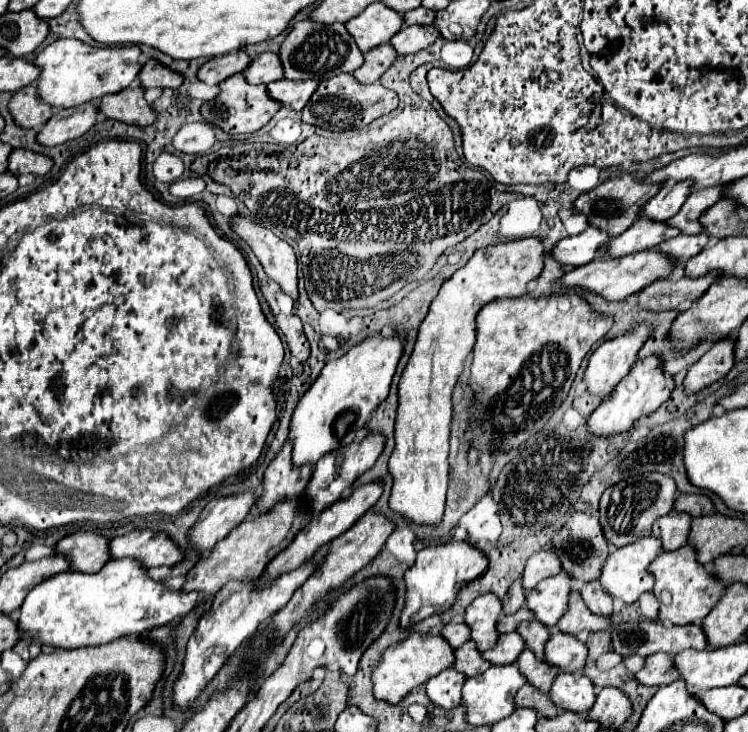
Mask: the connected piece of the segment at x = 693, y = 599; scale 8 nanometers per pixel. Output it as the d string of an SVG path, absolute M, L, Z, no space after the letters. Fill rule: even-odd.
M684 545L676 551L660 551L660 555L652 561L652 567L648 569L656 577L654 593L660 601L660 621L664 623L702 623L726 589L726 585L720 583L720 579L696 559L696 549L690 545Z

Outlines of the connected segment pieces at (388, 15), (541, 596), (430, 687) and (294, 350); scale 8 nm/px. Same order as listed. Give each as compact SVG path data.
M372 3L372 7L366 7L366 11L346 23L362 53L388 43L402 29L402 25L402 15L384 3Z
M560 573L540 581L534 591L526 595L526 607L534 611L536 619L548 627L554 627L562 615L568 611L568 599L572 591L572 577Z
M448 667L428 679L426 693L434 705L440 705L442 709L454 709L462 703L464 681L466 681L464 673L454 671L454 667Z
M278 315L278 317L276 317L276 325L278 325L278 329L284 333L292 357L296 357L300 363L306 363L304 359L310 357L310 345L308 345L308 339L306 339L304 331L302 331L300 319L294 317L294 315L292 315L292 317Z

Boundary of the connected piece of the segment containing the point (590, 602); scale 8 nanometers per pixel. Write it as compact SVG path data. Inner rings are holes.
M590 581L582 587L582 597L586 601L586 605L598 613L598 615L612 615L612 595L608 595L600 581Z

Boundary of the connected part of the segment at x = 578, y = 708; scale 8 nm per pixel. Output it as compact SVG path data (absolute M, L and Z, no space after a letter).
M560 673L550 689L550 699L562 709L586 715L596 699L594 683L586 675Z

